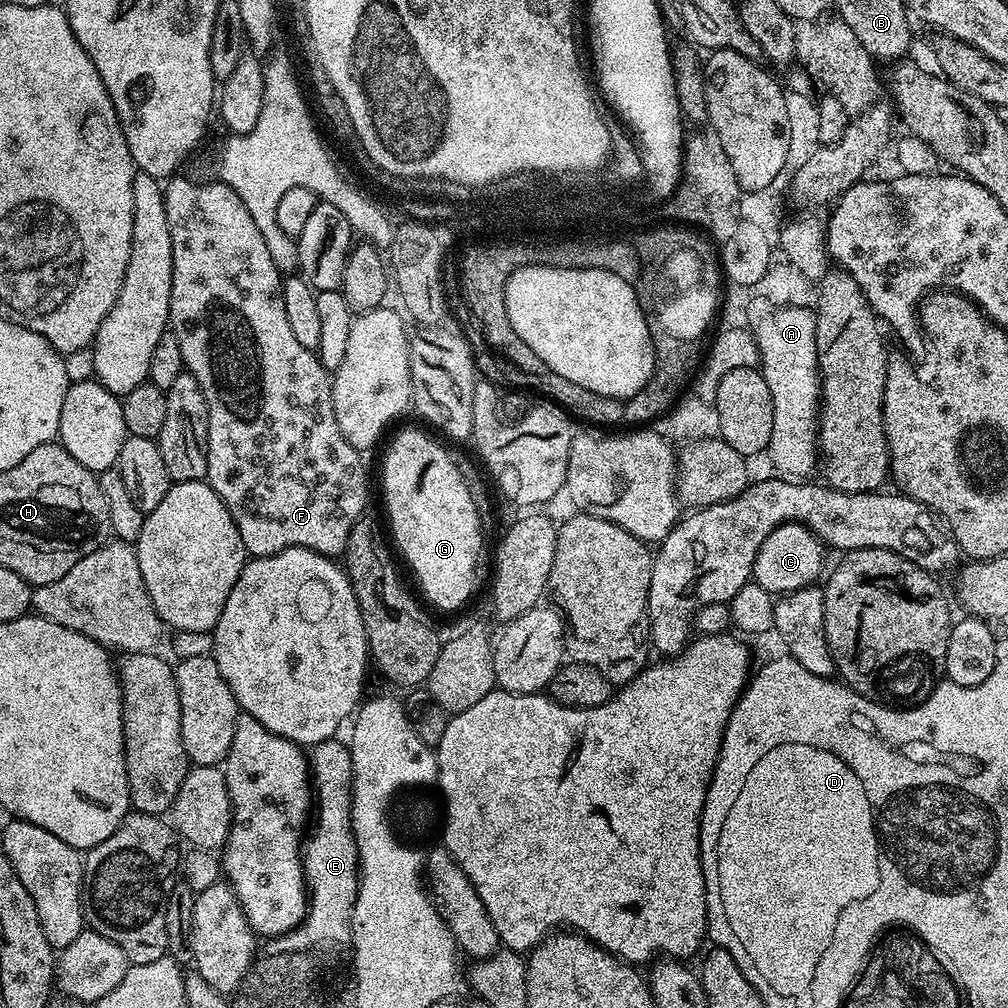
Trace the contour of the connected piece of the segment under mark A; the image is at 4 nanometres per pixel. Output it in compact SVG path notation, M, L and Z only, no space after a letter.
M758 303L751 311L748 326L757 350L760 352L759 369L764 373L770 398L774 402L774 430L766 449L777 473L788 478L808 478L818 468L818 409L820 407L820 367L816 353L816 313L811 307L786 305L766 308Z

